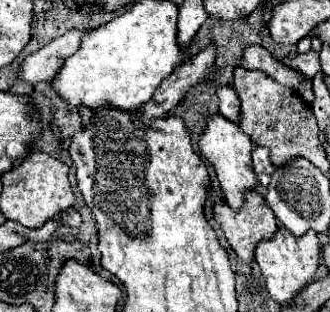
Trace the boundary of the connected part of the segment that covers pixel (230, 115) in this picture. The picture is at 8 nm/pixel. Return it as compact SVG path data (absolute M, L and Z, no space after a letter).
M229 85L221 87L217 91L217 95L219 95L219 113L225 115L229 121L237 123L239 121L239 109L241 109L241 105L239 105L239 97L233 91L233 87L229 87Z

